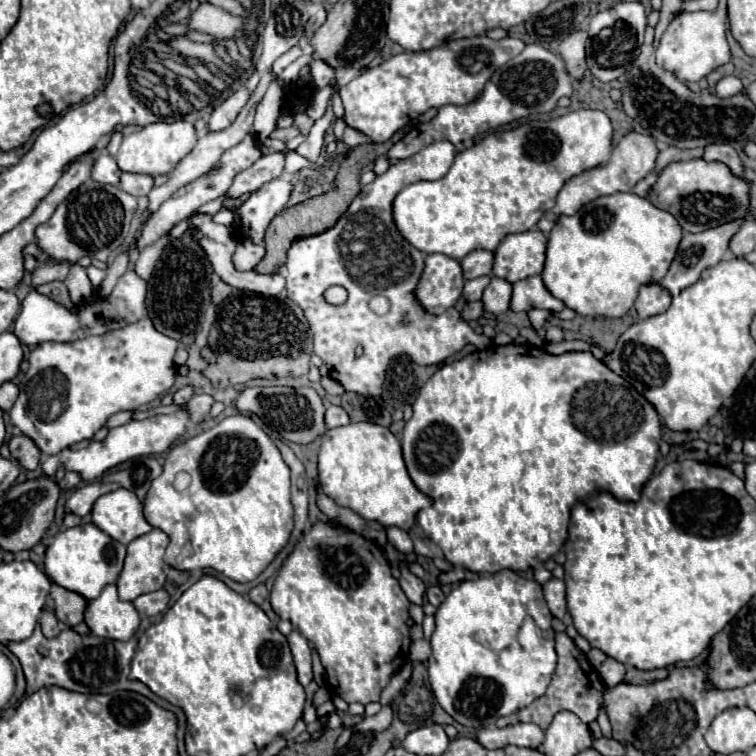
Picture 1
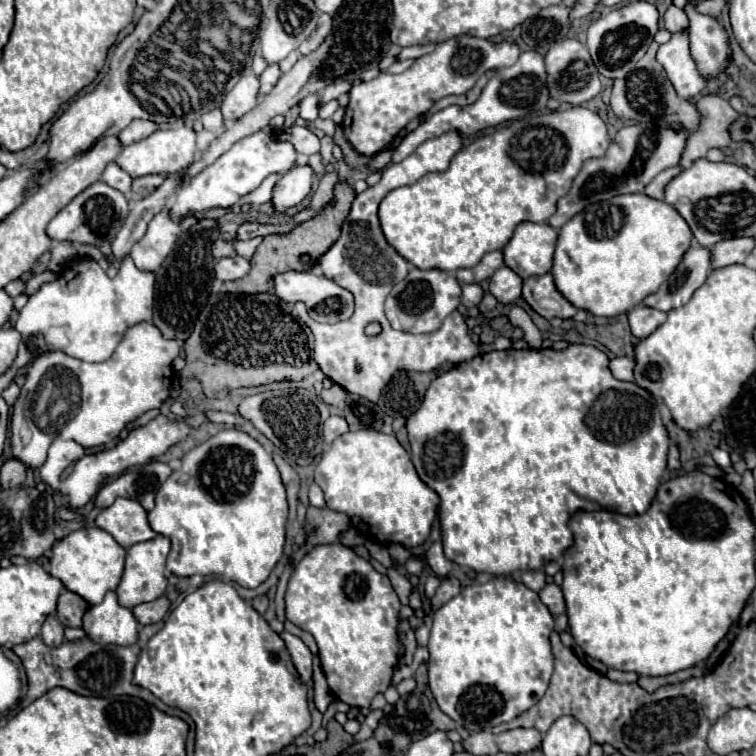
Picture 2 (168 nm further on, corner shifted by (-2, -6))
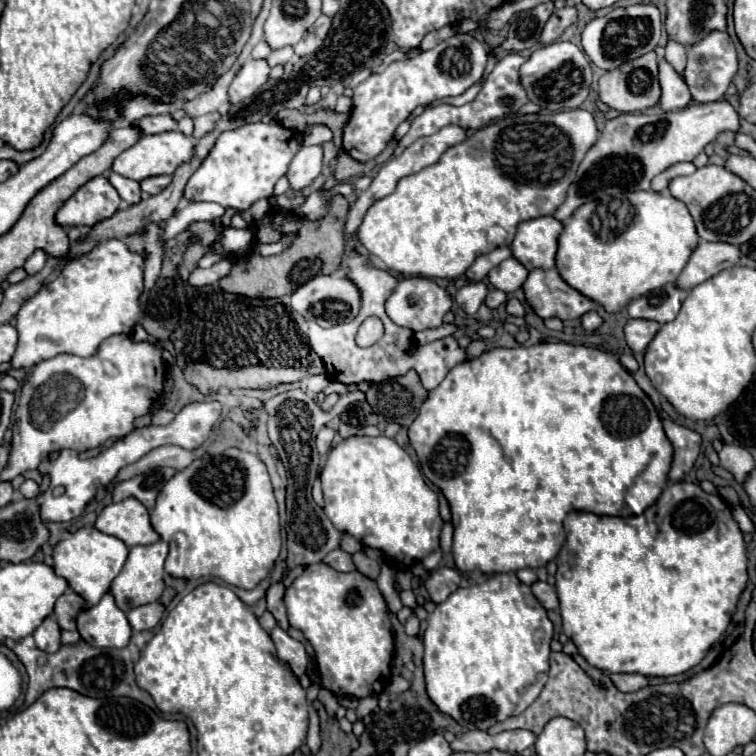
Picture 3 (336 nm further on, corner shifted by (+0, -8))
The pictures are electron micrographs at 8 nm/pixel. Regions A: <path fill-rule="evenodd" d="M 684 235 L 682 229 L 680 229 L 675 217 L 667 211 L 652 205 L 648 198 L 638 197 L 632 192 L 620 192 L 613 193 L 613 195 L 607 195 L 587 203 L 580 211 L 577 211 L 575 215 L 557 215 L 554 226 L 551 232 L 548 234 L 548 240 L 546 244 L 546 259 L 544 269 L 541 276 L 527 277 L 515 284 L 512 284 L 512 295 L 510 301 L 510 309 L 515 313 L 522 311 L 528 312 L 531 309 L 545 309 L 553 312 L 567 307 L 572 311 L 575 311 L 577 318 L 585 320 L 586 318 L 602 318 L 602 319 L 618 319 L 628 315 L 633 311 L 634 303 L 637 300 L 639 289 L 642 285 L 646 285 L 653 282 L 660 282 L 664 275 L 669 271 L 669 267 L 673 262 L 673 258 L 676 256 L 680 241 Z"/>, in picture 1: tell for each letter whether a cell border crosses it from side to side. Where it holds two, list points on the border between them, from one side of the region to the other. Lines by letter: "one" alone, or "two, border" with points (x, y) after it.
A: two, border (541, 276), (544, 286), (564, 306)

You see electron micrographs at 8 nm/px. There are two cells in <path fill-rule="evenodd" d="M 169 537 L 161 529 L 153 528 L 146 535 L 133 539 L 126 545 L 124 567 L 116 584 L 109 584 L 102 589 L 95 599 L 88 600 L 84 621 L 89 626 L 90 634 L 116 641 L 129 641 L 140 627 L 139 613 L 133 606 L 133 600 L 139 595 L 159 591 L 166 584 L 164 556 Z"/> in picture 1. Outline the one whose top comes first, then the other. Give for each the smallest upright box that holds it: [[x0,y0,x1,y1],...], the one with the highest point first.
[[116,528,169,602],[84,584,142,642]]

